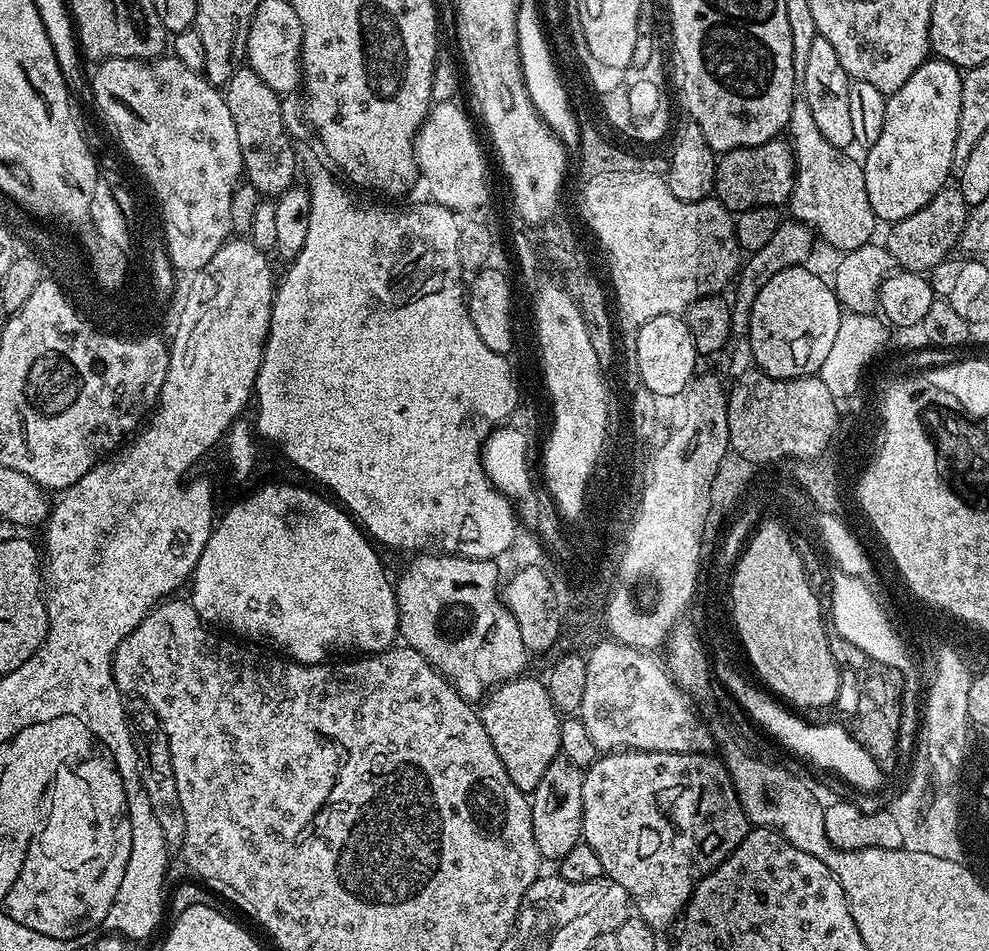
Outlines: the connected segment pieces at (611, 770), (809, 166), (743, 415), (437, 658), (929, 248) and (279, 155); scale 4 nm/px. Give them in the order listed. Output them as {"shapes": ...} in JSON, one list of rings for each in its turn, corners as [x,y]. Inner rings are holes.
{"shapes":[[[[609,752],[597,755],[596,761],[584,772],[584,781],[582,782],[583,843],[588,844],[590,850],[594,850],[594,854],[598,854],[598,862],[602,862],[604,876],[618,882],[618,886],[622,886],[622,890],[626,890],[635,915],[642,917],[657,934],[663,933],[663,928],[668,928],[675,920],[677,923],[681,919],[696,885],[705,876],[709,876],[726,857],[730,856],[735,848],[747,838],[750,831],[748,816],[738,802],[732,780],[728,777],[728,769],[717,757],[716,760],[714,757],[715,755],[712,754],[700,755],[698,753]]],[[[802,98],[792,101],[786,136],[796,159],[796,181],[792,187],[790,201],[791,219],[808,225],[823,243],[836,247],[843,254],[869,243],[875,237],[872,235],[876,232],[878,221],[870,206],[870,194],[866,194],[866,178],[861,161],[851,160],[845,149],[836,148],[830,142],[826,142],[826,138],[822,138],[822,130],[818,130],[818,125],[814,123],[814,114],[810,111],[810,105]]],[[[751,370],[742,373],[734,384],[736,385],[730,388],[726,396],[728,402],[728,443],[733,453],[751,460],[757,465],[764,466],[767,465],[768,459],[770,459],[771,456],[782,456],[785,453],[796,453],[797,455],[807,456],[813,454],[819,447],[824,446],[824,440],[827,439],[828,432],[831,429],[833,418],[832,405],[835,403],[833,400],[829,400],[828,387],[826,386],[826,382],[820,380],[819,375],[799,376],[798,378],[790,378],[789,380],[779,380],[773,376],[765,376],[764,373],[759,370]]],[[[416,554],[409,560],[412,561],[405,566],[404,573],[394,580],[396,605],[400,611],[399,635],[407,647],[418,650],[426,662],[434,665],[437,672],[442,673],[455,686],[461,698],[469,702],[476,702],[476,699],[479,701],[497,684],[514,680],[525,671],[524,663],[530,659],[530,653],[522,642],[518,622],[514,622],[514,616],[500,597],[502,576],[500,580],[495,559],[475,560],[447,554]]],[[[945,186],[938,194],[934,194],[934,198],[930,198],[930,202],[926,202],[926,206],[922,206],[922,210],[914,210],[914,214],[895,221],[889,227],[892,229],[888,232],[886,247],[893,256],[895,263],[903,271],[921,274],[931,273],[933,268],[936,268],[944,260],[949,259],[957,251],[960,235],[968,221],[969,211],[970,206],[966,202],[966,198],[962,198],[959,187]]],[[[247,66],[237,68],[224,86],[225,100],[238,135],[239,150],[242,151],[245,179],[260,195],[266,198],[278,198],[286,189],[293,187],[298,176],[298,154],[296,156],[292,142],[286,130],[281,97],[263,82],[262,78]]]]}

